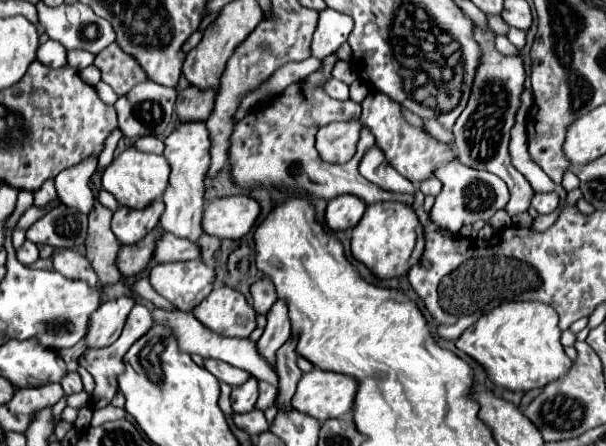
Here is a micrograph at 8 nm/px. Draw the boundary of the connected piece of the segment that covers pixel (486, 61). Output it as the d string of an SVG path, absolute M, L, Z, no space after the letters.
M474 24L474 40L478 42L482 56L476 68L470 100L452 128L454 146L456 146L458 160L462 160L464 166L488 170L506 182L510 192L506 210L510 216L514 216L528 210L530 198L534 194L532 186L528 186L528 180L510 164L510 156L508 156L510 130L516 124L516 112L520 108L520 96L524 92L526 70L520 54L504 56L494 48L494 32L490 28L480 28Z

